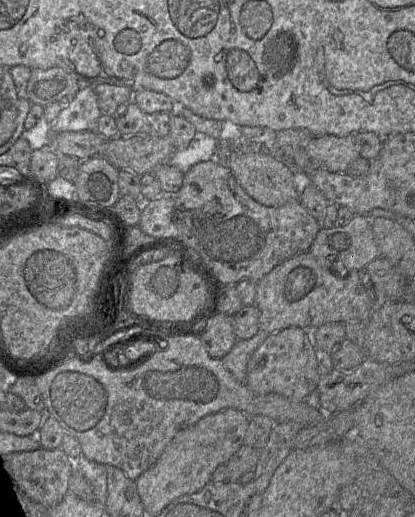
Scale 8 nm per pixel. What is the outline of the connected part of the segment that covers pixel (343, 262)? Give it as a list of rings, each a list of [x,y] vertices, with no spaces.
[[[354,215],[350,222],[343,226],[320,228],[308,252],[336,274],[363,271],[370,262],[380,257],[371,228],[371,219],[365,215]]]

